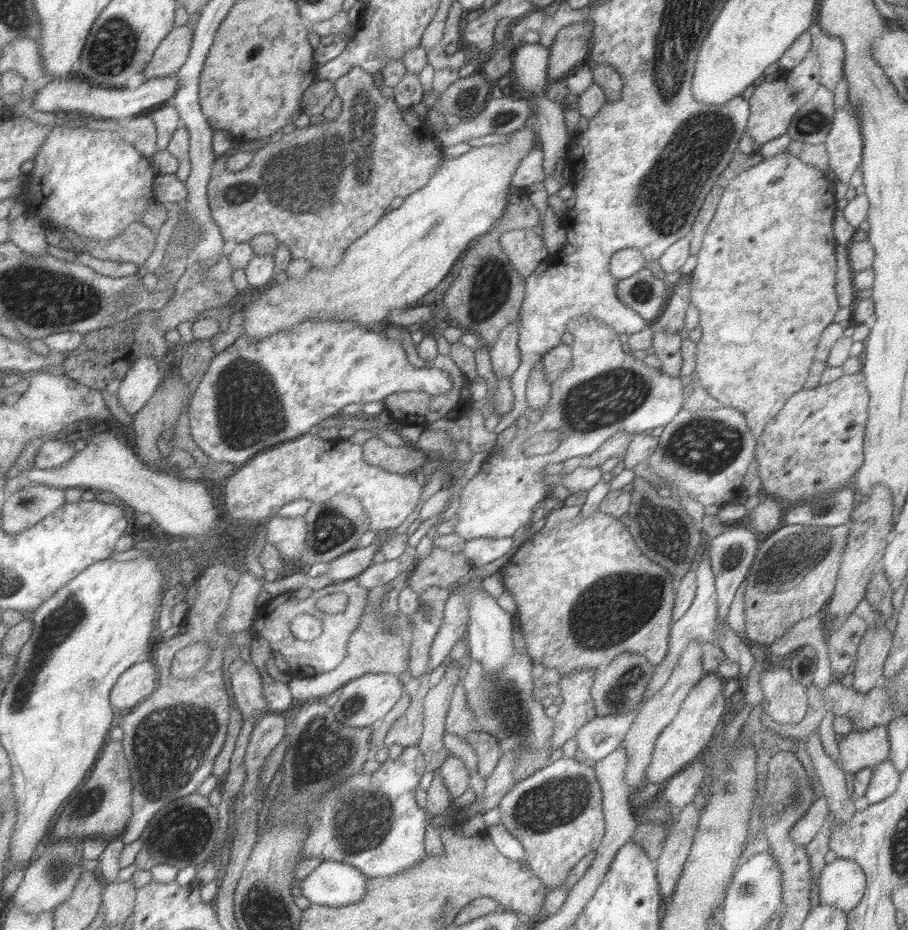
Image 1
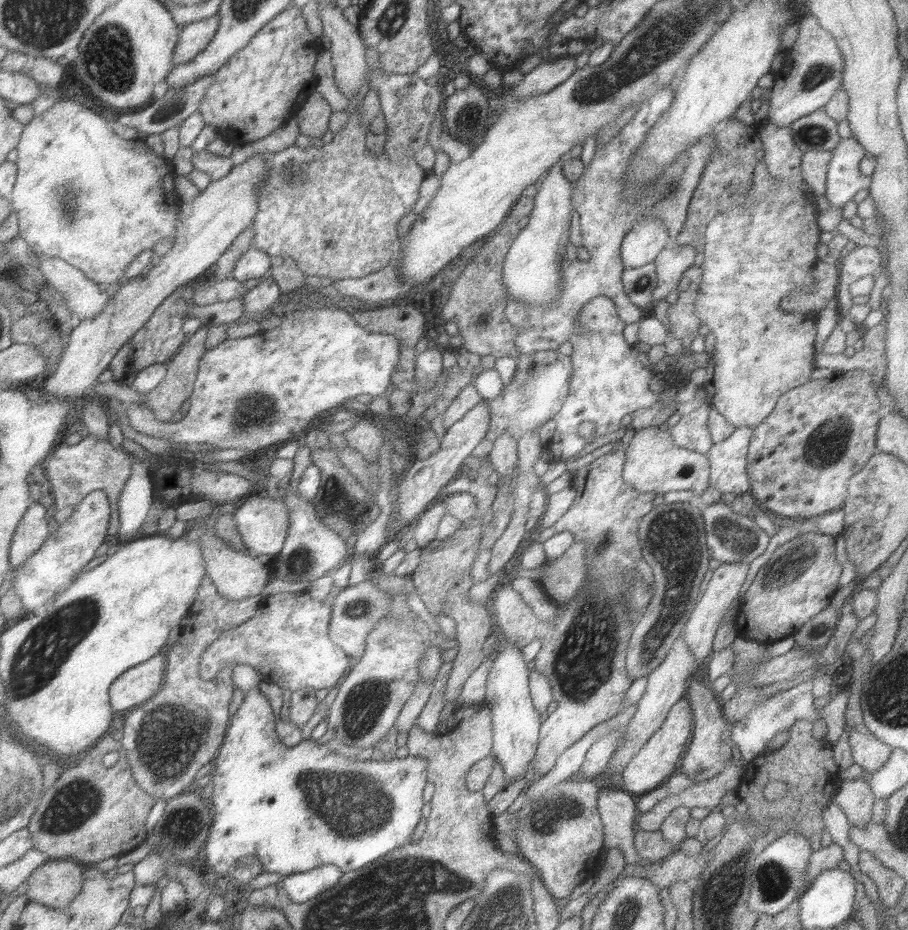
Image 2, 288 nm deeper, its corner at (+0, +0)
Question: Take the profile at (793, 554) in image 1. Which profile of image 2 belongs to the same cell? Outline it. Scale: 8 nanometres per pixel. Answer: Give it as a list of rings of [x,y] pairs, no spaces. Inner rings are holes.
[[[811,532],[811,534],[799,534],[795,540],[787,540],[787,544],[775,548],[775,552],[767,558],[767,564],[759,568],[755,580],[743,592],[743,598],[739,600],[735,614],[737,636],[759,640],[763,644],[773,644],[787,636],[793,636],[803,624],[807,624],[807,620],[811,620],[831,602],[833,594],[839,590],[837,584],[839,578],[841,578],[841,564],[835,560],[835,536],[821,536],[817,532]]]

